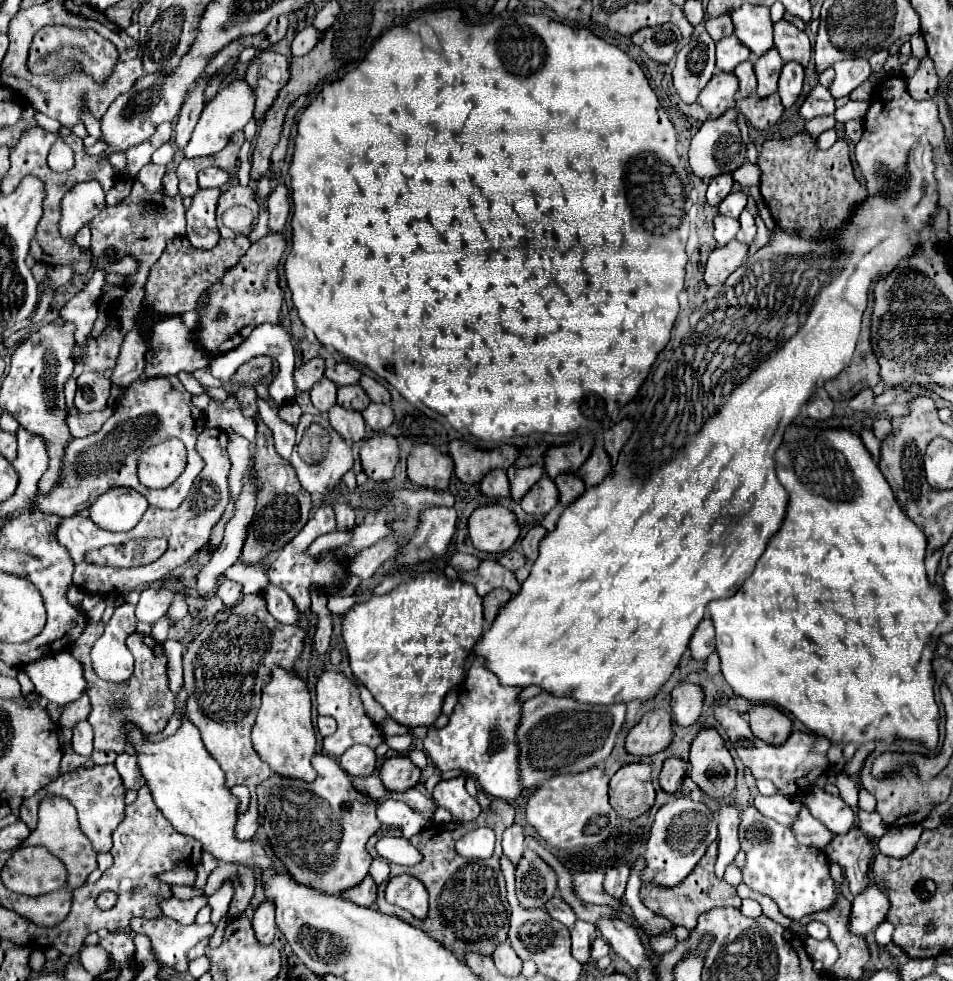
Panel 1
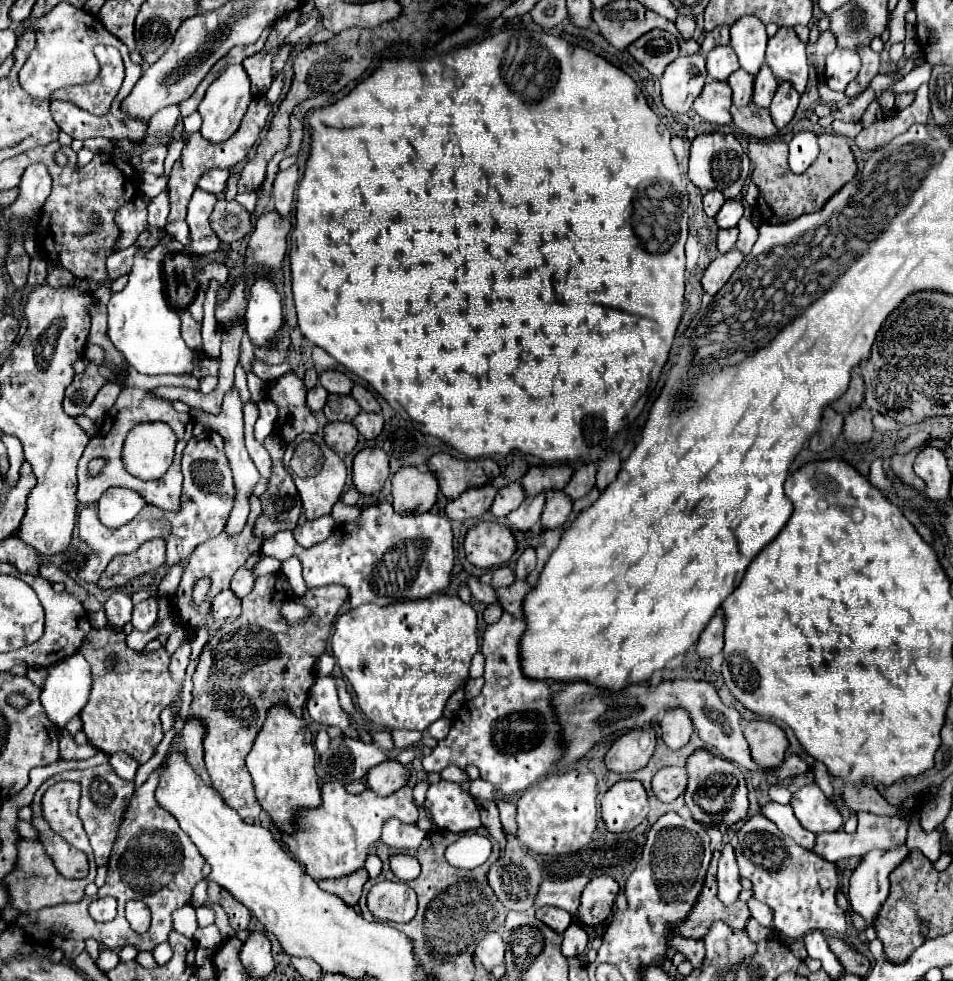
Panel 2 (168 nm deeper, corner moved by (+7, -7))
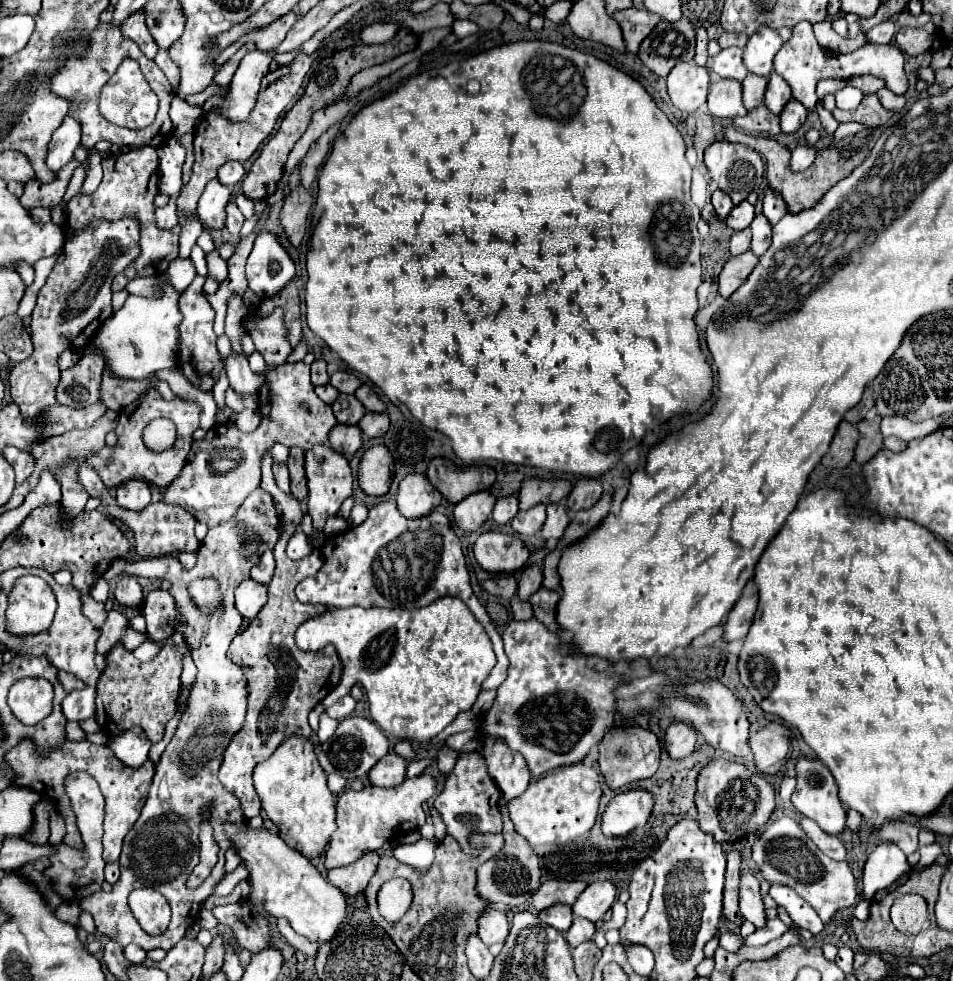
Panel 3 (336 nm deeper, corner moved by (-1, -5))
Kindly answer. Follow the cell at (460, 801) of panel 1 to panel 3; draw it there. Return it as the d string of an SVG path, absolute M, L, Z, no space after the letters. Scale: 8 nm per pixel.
M463 753L457 759L455 769L445 777L443 791L435 799L435 809L441 813L447 833L459 843L467 841L469 833L501 833L503 821L499 813L501 791L487 773L485 759L479 753Z

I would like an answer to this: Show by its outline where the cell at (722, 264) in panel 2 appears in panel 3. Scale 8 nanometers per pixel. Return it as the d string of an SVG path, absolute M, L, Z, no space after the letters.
M745 251L739 257L731 257L725 263L723 271L719 273L719 293L727 299L747 279L747 275L753 271L757 261L759 257L753 255L751 251Z

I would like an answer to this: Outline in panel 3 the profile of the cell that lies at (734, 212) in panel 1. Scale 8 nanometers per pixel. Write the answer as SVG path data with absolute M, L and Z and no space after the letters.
M741 201L739 205L735 205L727 217L727 225L733 231L741 231L749 227L751 221L753 221L753 205L749 201Z

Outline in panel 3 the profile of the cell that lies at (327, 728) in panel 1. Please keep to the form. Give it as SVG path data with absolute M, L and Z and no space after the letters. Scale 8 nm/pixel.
M353 715L343 719L337 725L335 735L327 743L319 743L315 747L315 753L319 757L323 771L325 773L337 773L337 775L345 777L347 781L367 777L369 769L383 755L387 755L387 751L389 751L389 747L387 747L387 737L383 735L383 731L373 721L369 721L367 717L353 717Z

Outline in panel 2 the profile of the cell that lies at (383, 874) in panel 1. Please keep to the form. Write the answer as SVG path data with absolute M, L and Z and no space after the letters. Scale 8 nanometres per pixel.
M375 847L375 849L369 849L369 855L367 855L367 861L365 861L365 867L367 867L367 871L369 871L371 877L377 877L377 875L379 875L383 863L381 863L381 859L377 857L377 847Z

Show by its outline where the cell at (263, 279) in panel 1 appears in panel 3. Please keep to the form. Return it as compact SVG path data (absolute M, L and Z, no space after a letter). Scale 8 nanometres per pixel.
M301 185L293 189L283 201L281 213L279 213L279 225L287 233L287 239L293 247L299 247L303 235L305 235L305 221L311 211L313 197L309 191L305 191Z

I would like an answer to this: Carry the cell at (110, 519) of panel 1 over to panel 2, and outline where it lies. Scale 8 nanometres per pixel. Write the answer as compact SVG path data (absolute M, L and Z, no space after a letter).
M109 489L99 499L99 521L111 529L129 523L145 507L145 499L131 489Z

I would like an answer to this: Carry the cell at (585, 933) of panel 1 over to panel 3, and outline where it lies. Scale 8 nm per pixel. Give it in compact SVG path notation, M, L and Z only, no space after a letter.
M573 919L571 929L565 933L565 939L571 947L577 947L585 941L591 941L595 935L595 925L589 923L587 919Z

